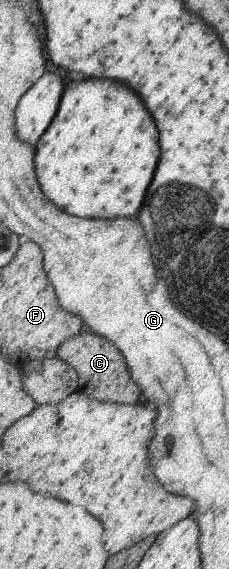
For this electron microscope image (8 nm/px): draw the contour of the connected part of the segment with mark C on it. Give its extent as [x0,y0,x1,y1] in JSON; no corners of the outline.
[56,332,140,404]

